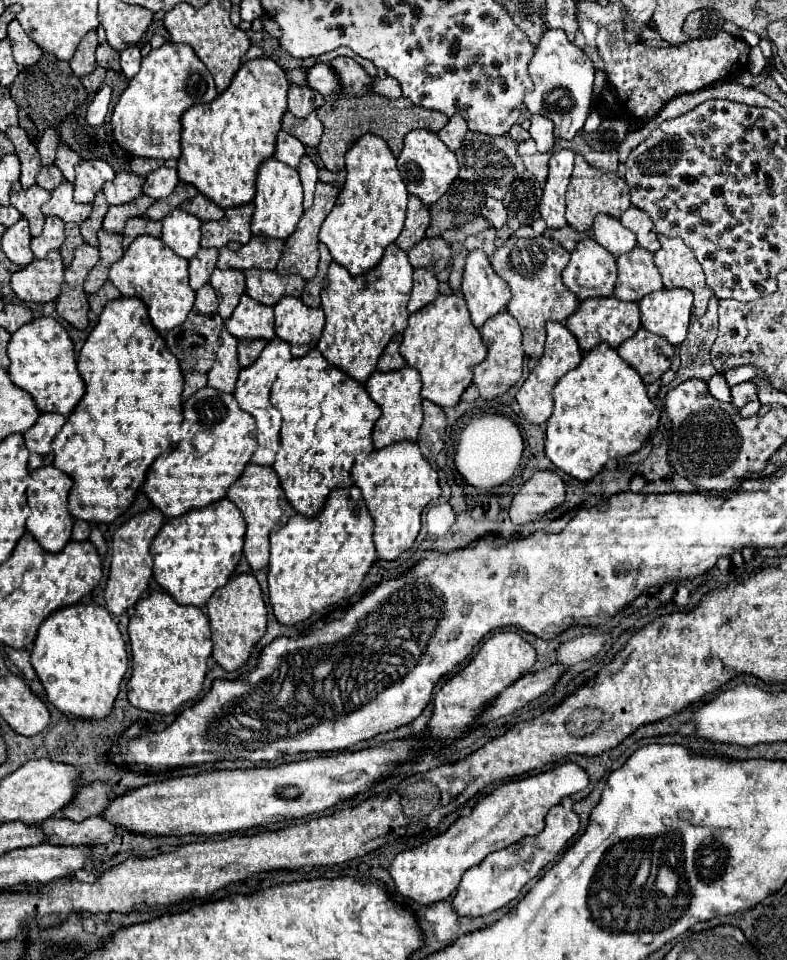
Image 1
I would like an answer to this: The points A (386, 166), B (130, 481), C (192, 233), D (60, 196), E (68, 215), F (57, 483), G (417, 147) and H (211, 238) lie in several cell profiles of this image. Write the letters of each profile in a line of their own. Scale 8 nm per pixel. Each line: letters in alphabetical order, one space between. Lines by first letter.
A
B
C
D E
F
G
H

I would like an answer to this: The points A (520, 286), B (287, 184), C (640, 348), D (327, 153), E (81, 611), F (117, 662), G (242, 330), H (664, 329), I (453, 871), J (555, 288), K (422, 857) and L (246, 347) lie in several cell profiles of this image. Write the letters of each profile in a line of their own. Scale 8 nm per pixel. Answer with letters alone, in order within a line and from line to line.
A J
B
C
D
E F
G
H
I K
L

